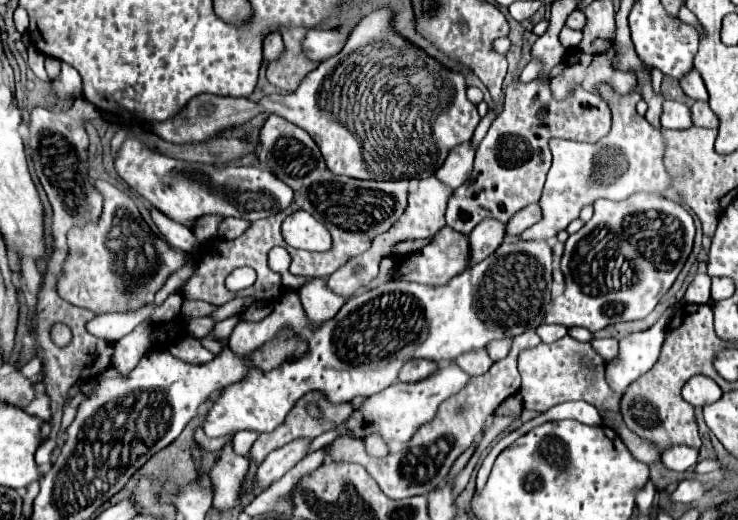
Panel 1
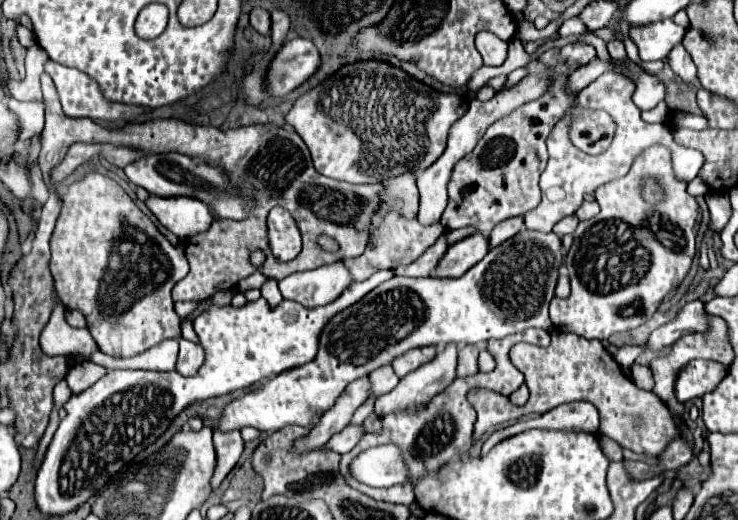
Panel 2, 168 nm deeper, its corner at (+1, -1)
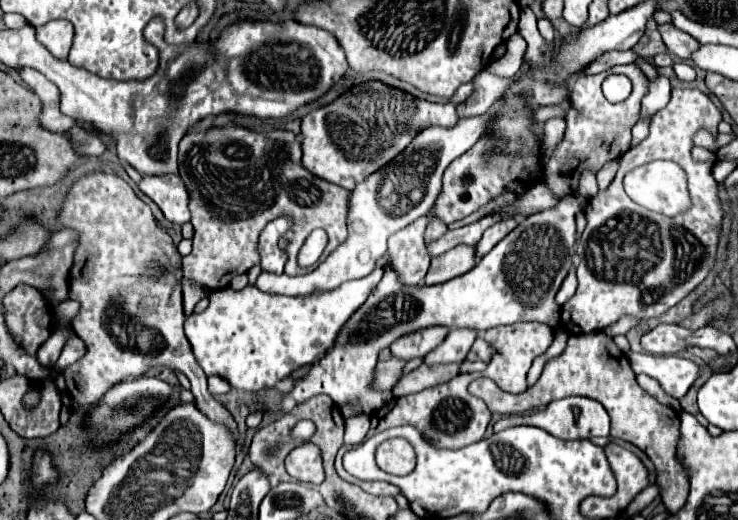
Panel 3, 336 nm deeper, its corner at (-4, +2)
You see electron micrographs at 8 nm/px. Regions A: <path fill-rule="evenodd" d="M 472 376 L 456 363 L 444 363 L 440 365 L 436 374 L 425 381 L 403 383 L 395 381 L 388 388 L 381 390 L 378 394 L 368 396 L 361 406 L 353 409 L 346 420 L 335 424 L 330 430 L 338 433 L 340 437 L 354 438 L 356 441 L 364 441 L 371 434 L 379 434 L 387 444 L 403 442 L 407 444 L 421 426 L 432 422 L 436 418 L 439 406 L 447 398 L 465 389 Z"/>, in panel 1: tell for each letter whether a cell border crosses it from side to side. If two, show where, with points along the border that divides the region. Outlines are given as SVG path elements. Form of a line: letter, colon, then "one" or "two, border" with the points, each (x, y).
A: one

